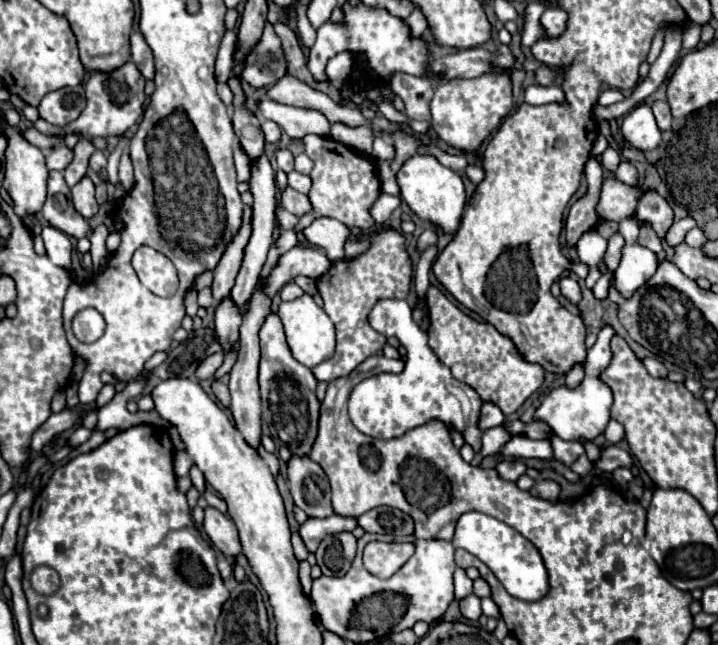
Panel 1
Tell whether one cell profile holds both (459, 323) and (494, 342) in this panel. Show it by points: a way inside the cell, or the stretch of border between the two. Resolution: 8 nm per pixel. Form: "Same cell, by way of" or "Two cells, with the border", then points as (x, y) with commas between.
Same cell, by way of (474, 330), (488, 337)

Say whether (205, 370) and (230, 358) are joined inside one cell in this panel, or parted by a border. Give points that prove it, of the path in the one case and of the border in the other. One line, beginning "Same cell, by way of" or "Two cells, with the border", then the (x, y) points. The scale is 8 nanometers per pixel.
Two cells, with the border (213, 378), (215, 372), (221, 367), (225, 360), (224, 354)

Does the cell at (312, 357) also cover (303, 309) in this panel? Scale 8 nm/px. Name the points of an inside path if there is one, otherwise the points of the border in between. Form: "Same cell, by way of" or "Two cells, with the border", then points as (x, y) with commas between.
Same cell, by way of (309, 333)

